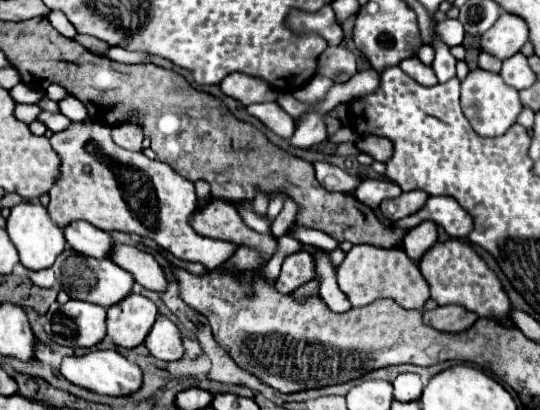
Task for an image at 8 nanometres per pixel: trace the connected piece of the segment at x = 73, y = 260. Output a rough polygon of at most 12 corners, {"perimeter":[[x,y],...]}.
{"perimeter":[[63,252],[53,272],[71,300],[111,308],[135,278],[109,258]]}

